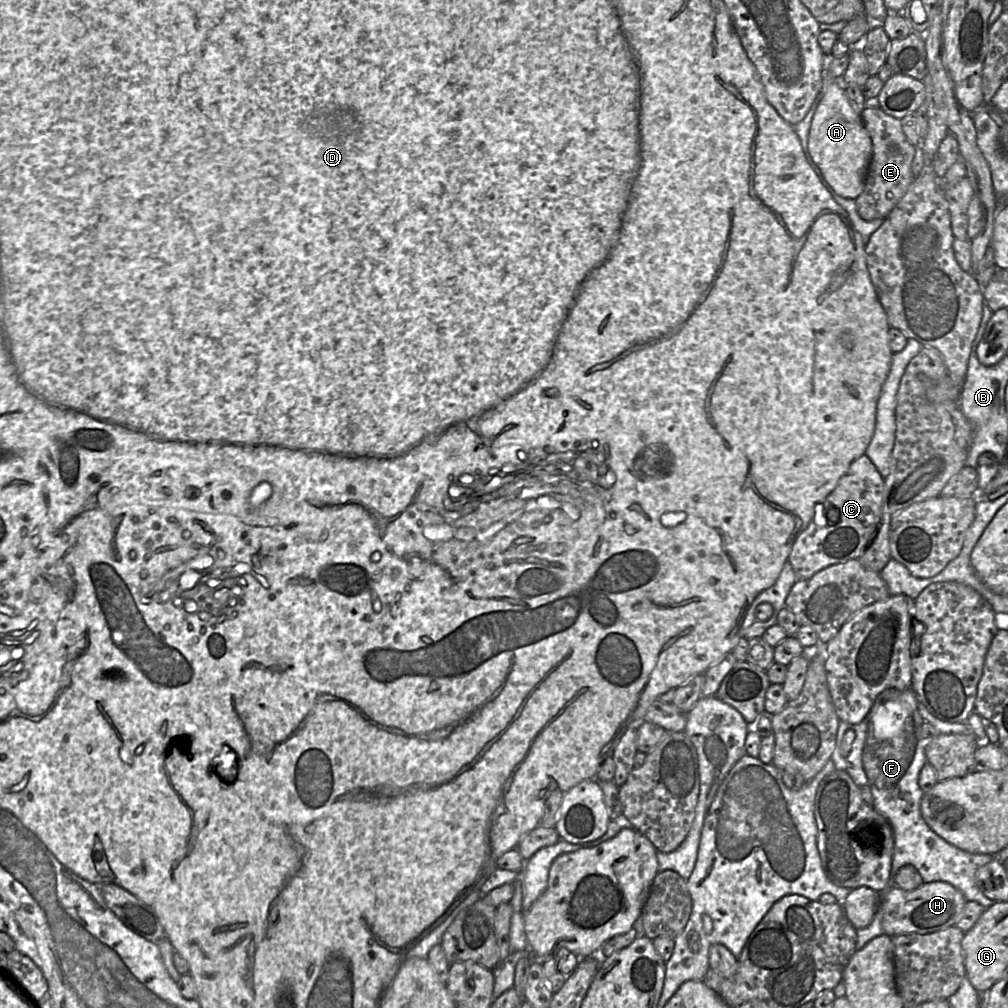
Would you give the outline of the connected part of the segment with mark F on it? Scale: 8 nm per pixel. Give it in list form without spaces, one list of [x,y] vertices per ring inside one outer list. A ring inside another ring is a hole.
[[[912,688],[907,690],[886,689],[877,698],[868,715],[858,724],[839,722],[836,745],[831,756],[836,769],[853,768],[861,773],[864,779],[864,786],[867,786],[873,796],[872,807],[890,823],[894,835],[894,849],[891,862],[890,886],[894,886],[894,878],[897,871],[904,865],[914,866],[920,873],[924,883],[934,881],[947,882],[960,890],[967,901],[976,901],[983,907],[996,903],[996,901],[986,897],[978,888],[975,882],[975,873],[983,865],[995,860],[994,854],[974,854],[957,848],[942,837],[937,835],[925,822],[921,815],[920,803],[923,797],[923,790],[919,786],[920,771],[927,762],[925,755],[926,740],[921,737],[921,725],[926,721],[930,723],[942,734],[968,734],[972,733],[966,722],[950,723],[945,722],[932,715],[924,704],[918,699]],[[848,730],[855,732],[855,739],[852,743],[851,751],[847,757],[841,754],[841,746],[845,733]]]

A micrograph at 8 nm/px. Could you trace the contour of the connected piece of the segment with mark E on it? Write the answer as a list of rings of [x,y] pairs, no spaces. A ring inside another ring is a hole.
[[[865,108],[860,116],[872,140],[873,155],[868,167],[864,189],[855,199],[856,207],[860,217],[866,221],[885,219],[903,198],[915,179],[911,170],[915,146],[903,133],[901,120],[887,115],[880,108]]]

